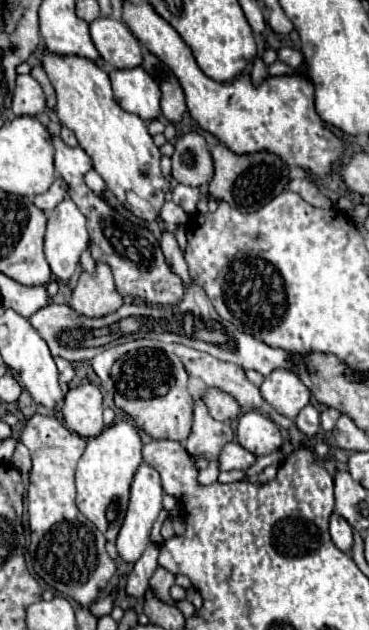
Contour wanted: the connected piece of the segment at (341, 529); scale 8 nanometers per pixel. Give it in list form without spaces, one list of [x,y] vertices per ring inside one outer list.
[[[336,512],[330,516],[330,536],[342,552],[350,552],[350,548],[352,548],[352,526]]]

